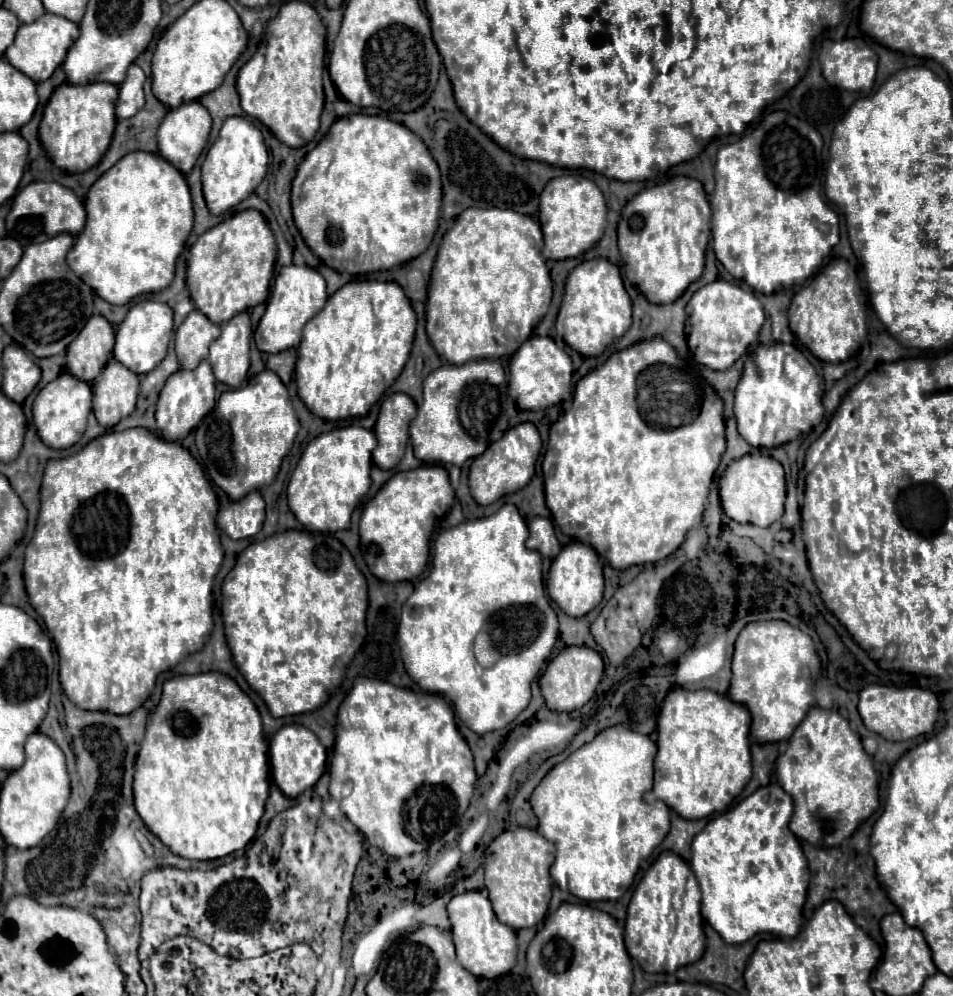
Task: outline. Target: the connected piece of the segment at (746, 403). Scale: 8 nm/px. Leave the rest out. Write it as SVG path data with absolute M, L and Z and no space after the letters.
M792 344L758 346L744 362L742 378L736 386L734 414L740 436L756 448L776 448L804 432L810 432L824 416L822 380L804 354Z

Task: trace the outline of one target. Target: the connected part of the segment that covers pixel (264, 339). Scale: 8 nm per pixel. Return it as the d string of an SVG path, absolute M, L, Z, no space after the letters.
M296 264L284 266L274 280L274 288L268 298L266 312L260 318L258 328L254 332L254 340L256 340L258 350L268 352L268 354L278 354L282 350L296 348L300 344L304 324L324 308L326 298L328 298L326 282L314 268L296 266Z

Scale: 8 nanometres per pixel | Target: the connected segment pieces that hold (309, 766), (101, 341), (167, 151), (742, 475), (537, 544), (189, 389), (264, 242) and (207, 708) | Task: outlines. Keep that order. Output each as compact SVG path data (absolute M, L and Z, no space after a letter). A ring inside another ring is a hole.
M298 724L282 726L270 740L270 764L272 764L272 778L278 784L278 788L288 798L296 798L306 788L312 788L318 782L318 778L324 774L326 748L320 744L318 736L312 730Z
M94 314L68 346L68 372L90 384L112 356L112 346L114 326L104 316Z
M190 102L190 104L182 104L176 110L168 110L168 114L164 116L160 128L158 128L158 150L160 156L166 158L170 164L174 164L180 172L190 174L196 160L200 158L202 150L208 144L208 134L210 134L210 114L206 112L206 108L202 108L200 102Z
M746 454L740 460L734 460L720 478L720 502L724 514L740 524L768 528L784 514L784 498L786 498L784 468L778 460L770 456Z
M536 516L528 520L528 530L530 530L530 536L526 540L526 548L538 550L544 558L554 558L560 552L554 524L548 518Z
M202 360L202 364L198 364L198 368L194 368L194 370L178 370L166 380L166 384L160 392L158 404L156 404L156 414L154 414L160 436L164 440L170 440L170 442L184 440L190 434L190 430L198 426L198 422L206 416L206 412L210 412L210 408L214 408L214 402L216 402L214 384L216 384L216 380L214 380L210 364L206 360Z
M244 210L206 230L190 248L186 286L196 310L214 324L224 324L240 312L266 302L274 272L274 234L258 210Z
M208 672L190 676L194 680L188 682L184 690L178 690L180 678L182 676L164 684L162 700L150 714L146 736L136 758L133 801L146 828L176 856L190 860L214 860L244 848L258 830L258 820L264 814L264 804L268 798L268 744L262 734L262 720L256 706L236 686L236 682L218 672ZM176 708L190 712L196 726L182 728L182 724L174 722L170 726L168 714Z

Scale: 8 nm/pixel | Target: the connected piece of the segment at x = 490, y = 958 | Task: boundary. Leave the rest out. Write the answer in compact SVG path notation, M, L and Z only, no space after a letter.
M472 890L454 896L448 902L448 916L452 924L458 960L468 972L472 972L478 978L498 978L516 966L516 932L494 916L492 904L484 890Z

